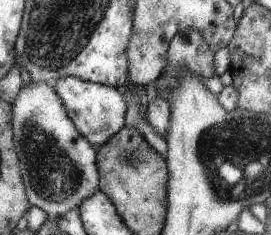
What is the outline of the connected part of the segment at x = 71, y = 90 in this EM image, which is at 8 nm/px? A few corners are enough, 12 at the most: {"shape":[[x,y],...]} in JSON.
{"shape":[[69,76],[53,87],[98,149],[126,125],[118,88]]}

